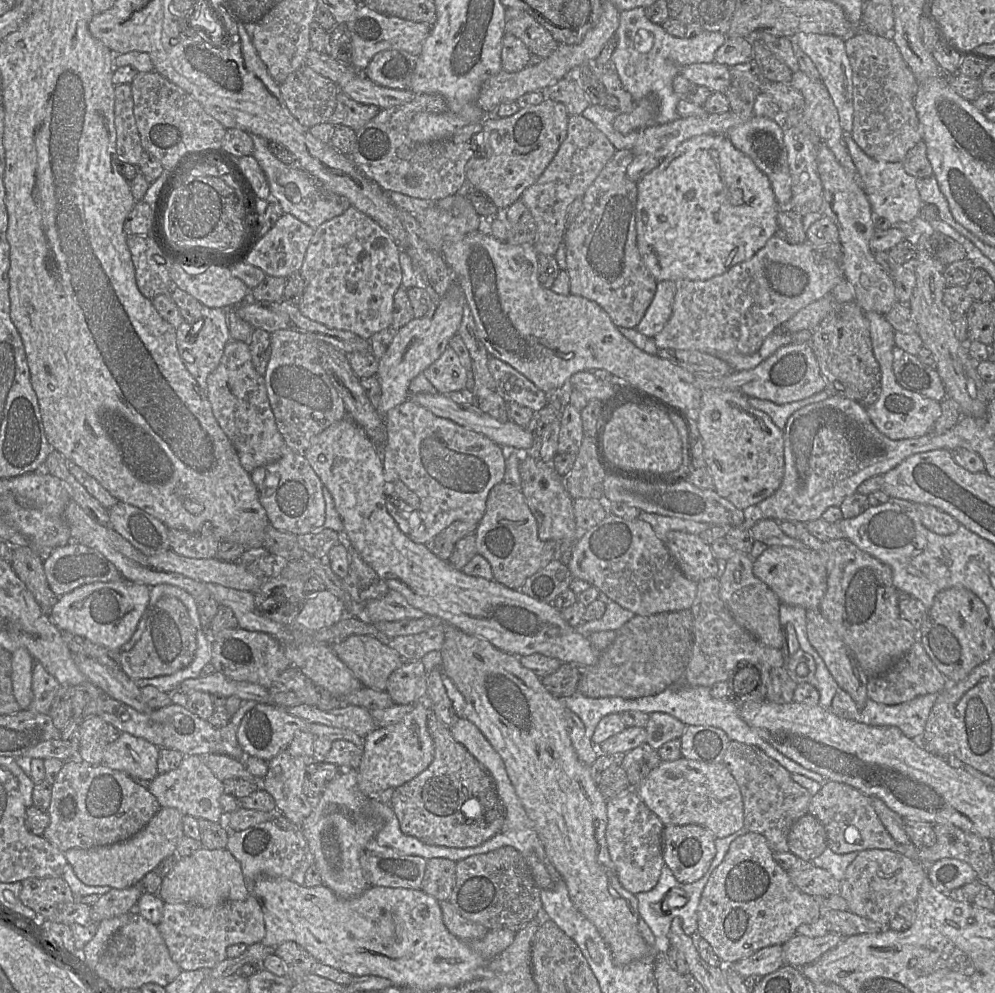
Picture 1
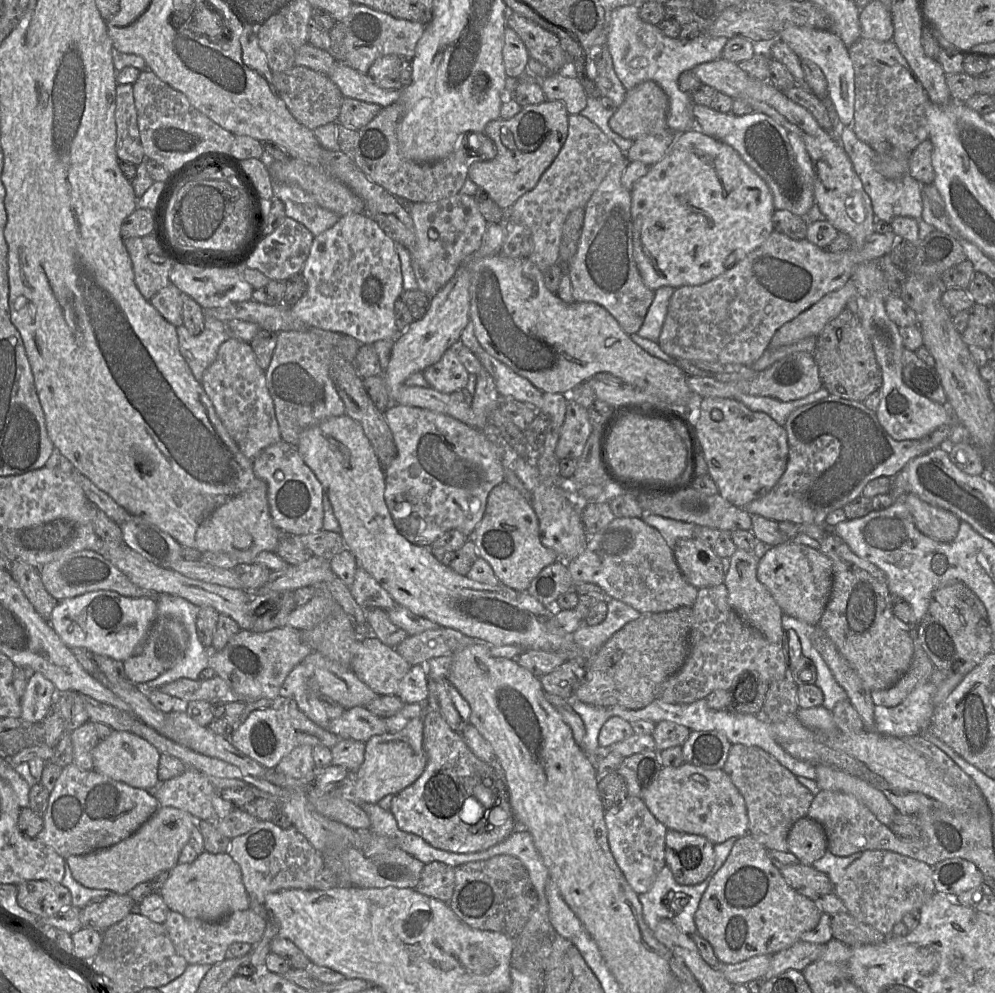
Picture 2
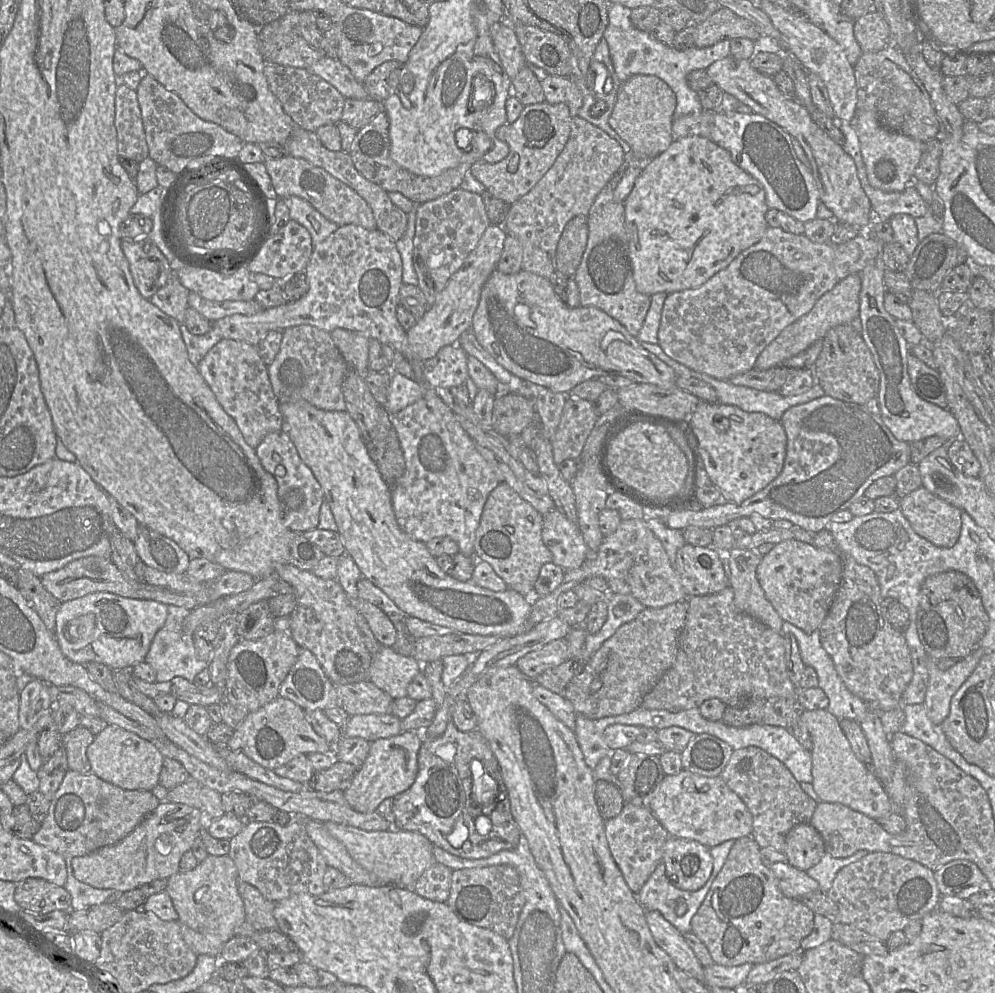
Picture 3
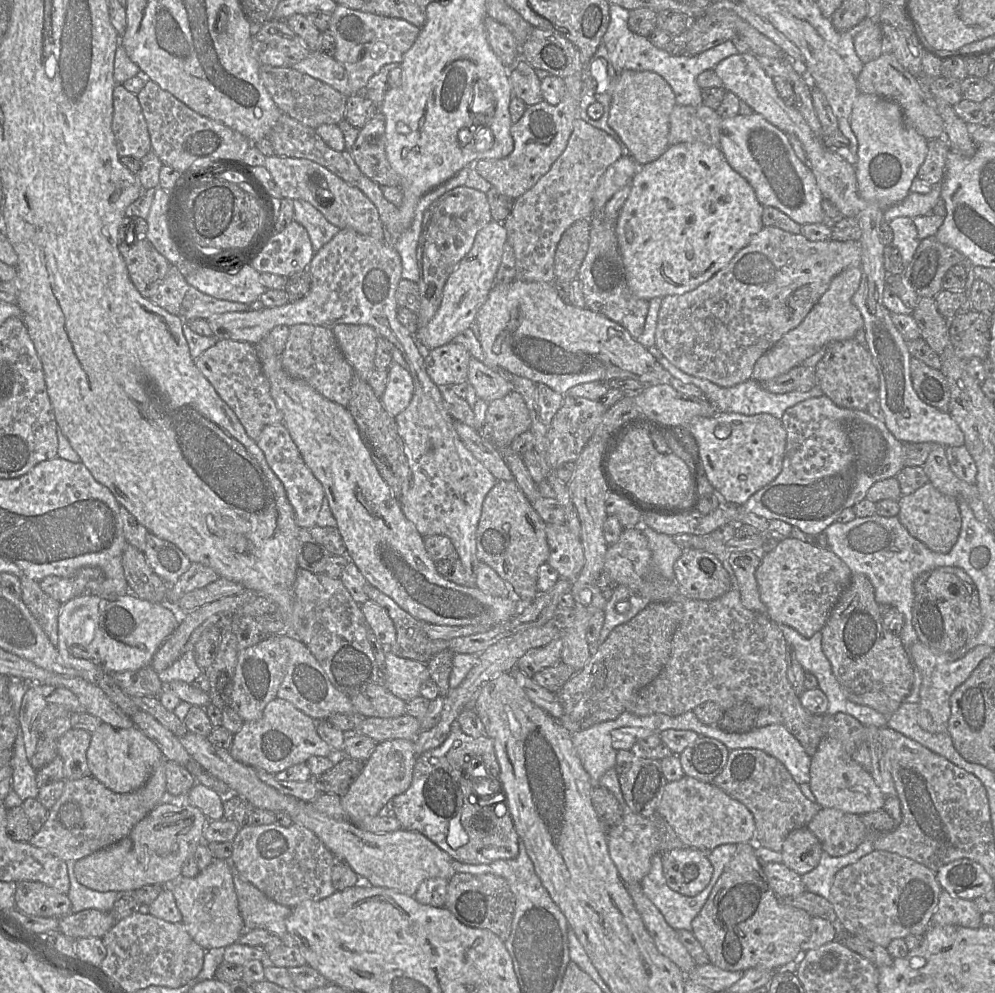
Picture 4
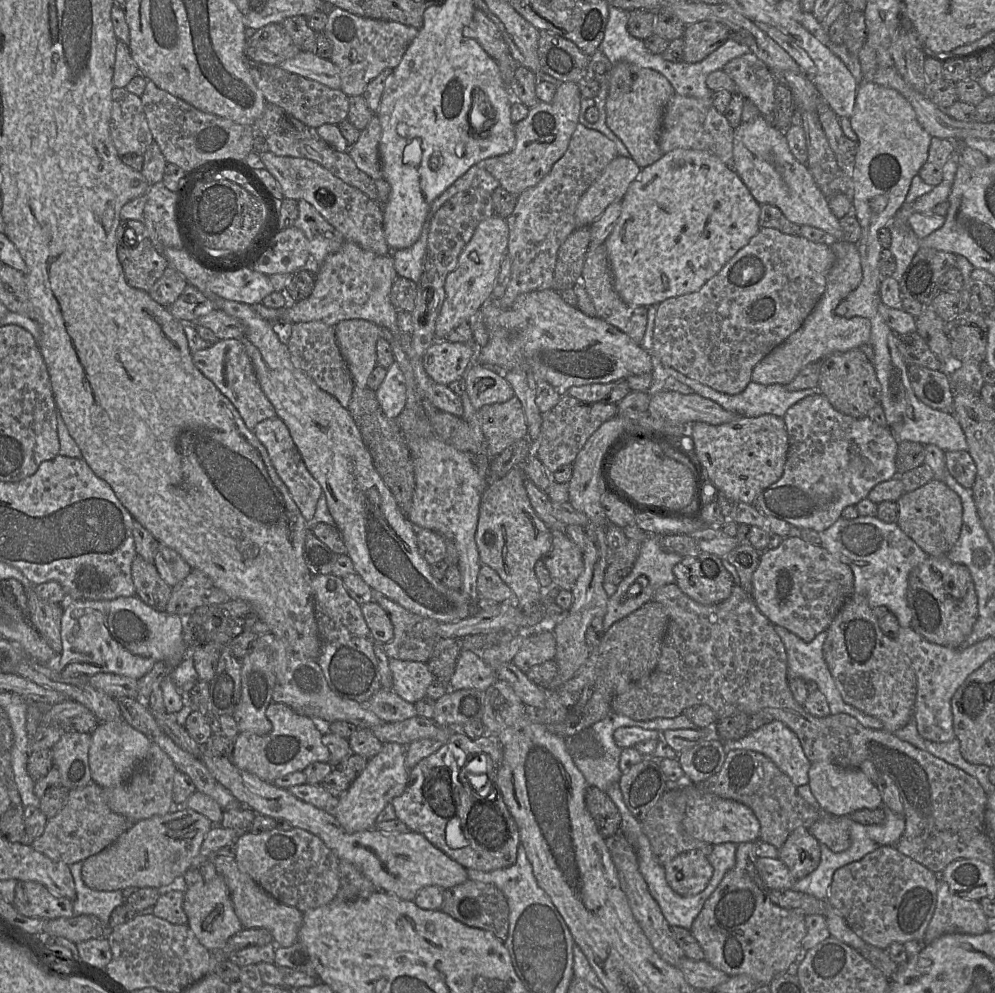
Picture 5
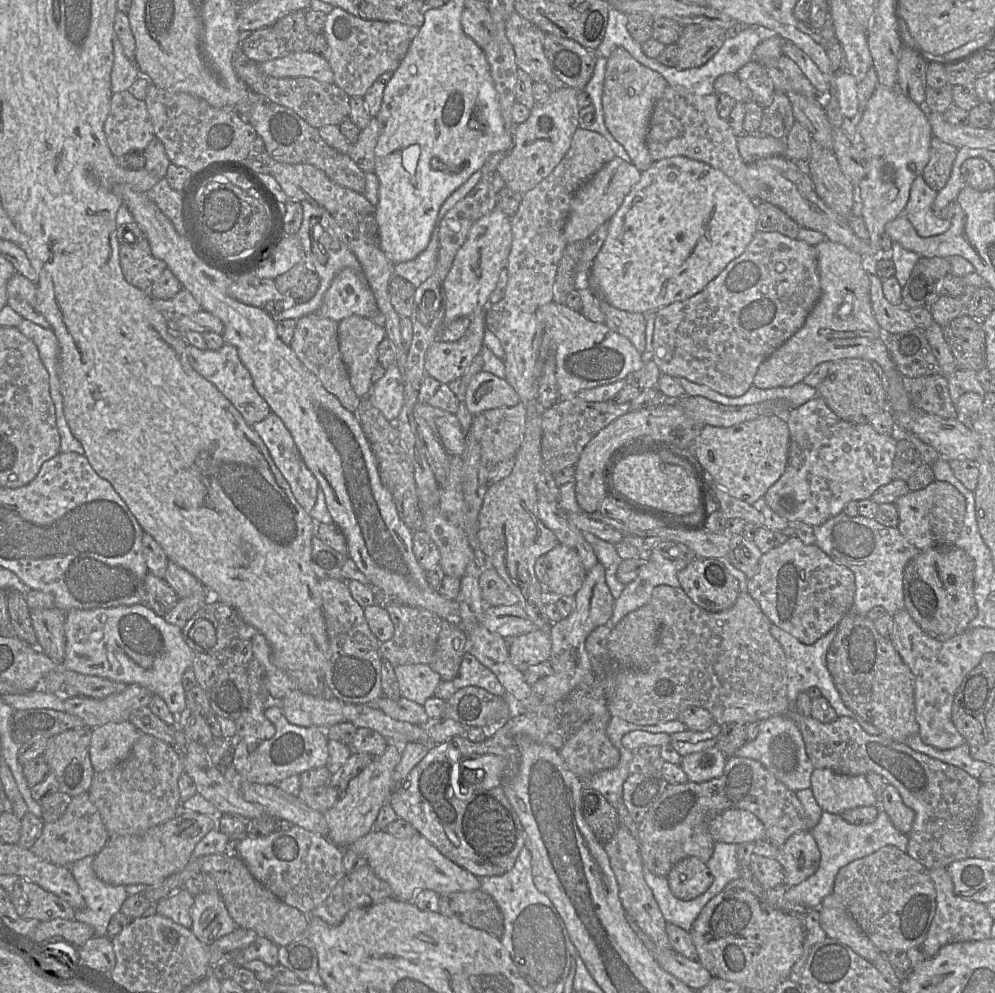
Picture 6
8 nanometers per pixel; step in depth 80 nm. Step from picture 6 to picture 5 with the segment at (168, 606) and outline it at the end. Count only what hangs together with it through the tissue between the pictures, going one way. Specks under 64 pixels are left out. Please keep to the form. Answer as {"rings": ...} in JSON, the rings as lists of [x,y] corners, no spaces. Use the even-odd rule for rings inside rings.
{"rings":[[[137,555],[133,560],[131,571],[135,596],[157,611],[166,611],[172,588],[161,578],[154,563]]]}

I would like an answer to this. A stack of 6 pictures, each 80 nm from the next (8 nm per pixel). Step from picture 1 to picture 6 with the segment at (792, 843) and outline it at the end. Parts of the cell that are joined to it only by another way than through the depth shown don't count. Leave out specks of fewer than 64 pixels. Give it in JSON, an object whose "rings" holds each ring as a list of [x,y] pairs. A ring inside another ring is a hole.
{"rings":[[[799,831],[779,848],[776,860],[784,870],[783,885],[792,887],[818,870],[821,853],[810,831]]]}

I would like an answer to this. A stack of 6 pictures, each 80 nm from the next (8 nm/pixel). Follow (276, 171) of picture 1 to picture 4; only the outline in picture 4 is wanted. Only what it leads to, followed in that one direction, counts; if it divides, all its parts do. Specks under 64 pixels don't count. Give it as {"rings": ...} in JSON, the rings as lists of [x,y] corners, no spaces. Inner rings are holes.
{"rings":[[[301,199],[293,200],[294,221],[302,225],[310,238],[314,252],[319,251],[340,229],[330,223],[323,214],[309,202]]]}

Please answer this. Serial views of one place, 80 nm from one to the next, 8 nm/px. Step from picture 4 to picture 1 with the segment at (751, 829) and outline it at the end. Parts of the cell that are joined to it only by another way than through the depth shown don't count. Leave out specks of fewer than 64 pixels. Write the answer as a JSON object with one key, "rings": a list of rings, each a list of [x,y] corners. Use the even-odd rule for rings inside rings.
{"rings":[[[684,757],[674,761],[661,761],[635,788],[635,791],[664,826],[696,824],[711,831],[715,838],[724,838],[743,827],[744,812],[741,792],[734,777],[722,762],[707,763]]]}

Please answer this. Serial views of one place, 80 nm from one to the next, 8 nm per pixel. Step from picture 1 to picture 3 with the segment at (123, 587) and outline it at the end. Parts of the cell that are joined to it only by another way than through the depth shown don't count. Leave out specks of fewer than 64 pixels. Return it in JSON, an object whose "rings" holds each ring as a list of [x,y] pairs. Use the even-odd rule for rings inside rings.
{"rings":[[[107,592],[92,593],[61,603],[56,614],[55,636],[62,653],[75,663],[97,662],[112,670],[131,669],[145,661],[167,615],[167,605],[156,601],[130,599]]]}

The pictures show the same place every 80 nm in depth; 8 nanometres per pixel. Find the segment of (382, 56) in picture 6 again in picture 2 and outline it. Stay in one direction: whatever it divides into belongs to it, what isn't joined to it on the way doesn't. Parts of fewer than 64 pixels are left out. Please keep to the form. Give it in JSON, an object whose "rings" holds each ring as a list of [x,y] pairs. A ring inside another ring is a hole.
{"rings":[[[354,4],[349,15],[341,23],[345,29],[344,63],[362,74],[367,74],[373,62],[385,55],[393,54],[411,61],[426,28],[426,25],[419,22],[395,18],[368,6]]]}

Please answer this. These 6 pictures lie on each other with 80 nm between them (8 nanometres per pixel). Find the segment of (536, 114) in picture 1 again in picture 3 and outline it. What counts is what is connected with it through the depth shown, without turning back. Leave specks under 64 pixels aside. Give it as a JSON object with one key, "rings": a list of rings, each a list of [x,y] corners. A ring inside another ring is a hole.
{"rings":[[[546,101],[524,106],[516,121],[497,128],[496,137],[509,145],[509,154],[501,161],[474,163],[470,172],[494,197],[509,205],[527,194],[553,166],[571,133],[572,114],[567,104]]]}

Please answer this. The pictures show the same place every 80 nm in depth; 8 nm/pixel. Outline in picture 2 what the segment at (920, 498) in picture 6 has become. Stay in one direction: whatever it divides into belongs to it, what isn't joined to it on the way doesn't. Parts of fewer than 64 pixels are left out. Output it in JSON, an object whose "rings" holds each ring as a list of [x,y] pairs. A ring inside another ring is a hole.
{"rings":[[[914,493],[903,498],[917,529],[938,541],[951,542],[958,534],[961,520],[953,513],[921,500]]]}

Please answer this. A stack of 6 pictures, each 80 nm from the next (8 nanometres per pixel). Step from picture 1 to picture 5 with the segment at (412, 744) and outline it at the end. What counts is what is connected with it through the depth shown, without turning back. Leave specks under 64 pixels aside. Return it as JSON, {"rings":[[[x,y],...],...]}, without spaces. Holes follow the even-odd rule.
{"rings":[[[395,742],[383,744],[381,751],[369,759],[364,771],[347,792],[335,800],[335,805],[329,811],[345,831],[355,833],[373,829],[380,812],[405,791],[410,771],[405,765],[406,747]]]}

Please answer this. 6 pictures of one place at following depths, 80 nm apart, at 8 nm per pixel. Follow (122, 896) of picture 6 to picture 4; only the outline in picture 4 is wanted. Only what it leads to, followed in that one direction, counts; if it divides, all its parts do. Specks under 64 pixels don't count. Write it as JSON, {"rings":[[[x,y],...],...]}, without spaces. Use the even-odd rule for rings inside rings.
{"rings":[[[75,860],[65,861],[67,864],[70,881],[68,898],[71,901],[71,913],[77,913],[86,909],[97,909],[102,912],[110,912],[115,901],[117,892],[99,892],[89,889],[80,884],[74,873]]]}

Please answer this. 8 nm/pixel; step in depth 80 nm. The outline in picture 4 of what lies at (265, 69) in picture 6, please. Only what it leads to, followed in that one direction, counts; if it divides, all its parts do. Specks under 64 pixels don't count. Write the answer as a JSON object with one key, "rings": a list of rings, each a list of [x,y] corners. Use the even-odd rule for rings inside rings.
{"rings":[[[320,51],[311,52],[308,57],[294,64],[292,68],[330,85],[346,97],[354,94],[344,66],[334,57]]]}

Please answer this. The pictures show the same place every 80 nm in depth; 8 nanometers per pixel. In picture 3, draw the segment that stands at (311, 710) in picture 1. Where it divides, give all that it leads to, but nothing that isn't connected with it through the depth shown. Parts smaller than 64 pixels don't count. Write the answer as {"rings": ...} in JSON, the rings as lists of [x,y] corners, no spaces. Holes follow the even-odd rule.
{"rings":[[[393,714],[353,715],[341,728],[343,737],[360,737],[371,743],[402,732],[401,720]]]}

